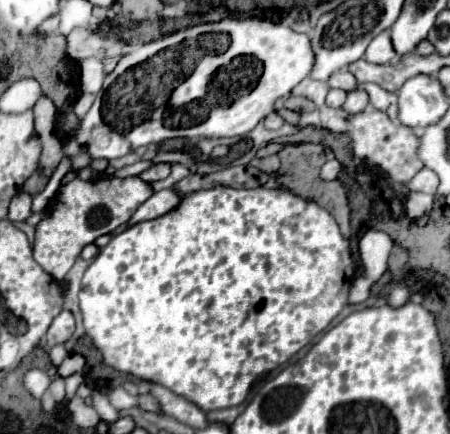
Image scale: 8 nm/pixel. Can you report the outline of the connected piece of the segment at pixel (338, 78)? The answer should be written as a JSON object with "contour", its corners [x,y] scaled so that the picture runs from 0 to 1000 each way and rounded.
{"contour":[[[758,161],[758,166],[740,171],[740,175],[727,184],[727,194],[731,194],[736,203],[758,203],[758,207],[767,207],[767,212],[793,207],[793,184],[789,184],[789,175],[784,175],[780,166],[771,166],[771,161]]]}

